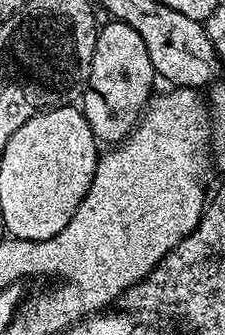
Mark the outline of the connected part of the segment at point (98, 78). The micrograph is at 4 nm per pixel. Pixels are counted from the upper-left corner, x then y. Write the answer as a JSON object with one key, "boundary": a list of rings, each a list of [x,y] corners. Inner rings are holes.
{"boundary":[[[109,20],[106,26],[104,23],[97,32],[95,56],[83,95],[83,113],[98,143],[116,144],[128,138],[151,101],[153,78],[151,56],[147,54],[147,44],[139,32],[120,20]]]}

